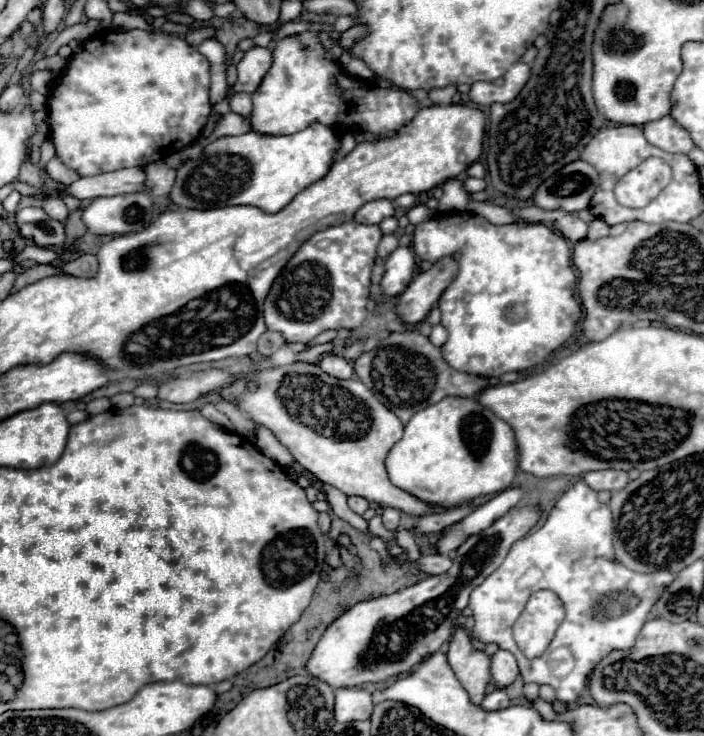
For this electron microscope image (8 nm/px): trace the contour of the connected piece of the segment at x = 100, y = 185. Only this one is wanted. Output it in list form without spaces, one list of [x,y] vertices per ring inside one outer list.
[[[125,168],[117,172],[97,174],[91,178],[79,178],[65,186],[65,194],[73,194],[79,200],[93,200],[99,196],[117,196],[127,192],[143,192],[145,174],[143,168]]]

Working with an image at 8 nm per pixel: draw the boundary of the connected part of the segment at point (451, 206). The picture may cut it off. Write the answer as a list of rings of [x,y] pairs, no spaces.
[[[449,180],[443,184],[443,196],[439,200],[439,210],[445,214],[467,212],[469,194],[463,190],[461,180]]]

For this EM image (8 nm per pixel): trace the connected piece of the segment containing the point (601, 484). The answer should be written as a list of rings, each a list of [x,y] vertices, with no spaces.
[[[597,470],[597,472],[587,472],[583,476],[583,480],[597,492],[601,490],[609,490],[609,492],[617,492],[623,486],[627,486],[629,478],[627,472],[623,470]]]

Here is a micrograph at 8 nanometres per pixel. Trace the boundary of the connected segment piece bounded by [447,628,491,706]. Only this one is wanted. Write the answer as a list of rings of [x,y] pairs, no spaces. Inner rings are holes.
[[[465,628],[455,630],[449,650],[447,650],[447,658],[457,680],[467,690],[471,702],[479,706],[481,700],[485,698],[489,680],[491,680],[491,674],[489,674],[491,658],[485,652],[473,650],[471,638],[467,636]]]

